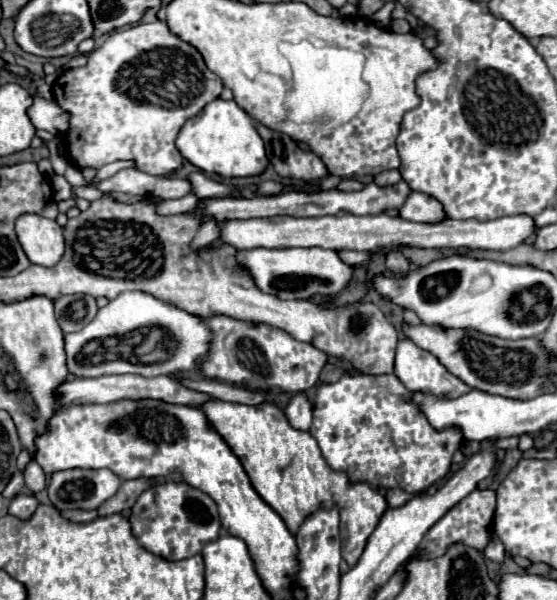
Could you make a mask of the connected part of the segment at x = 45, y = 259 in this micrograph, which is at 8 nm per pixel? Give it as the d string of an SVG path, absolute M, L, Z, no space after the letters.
M20 215L16 219L16 235L28 259L36 265L52 267L64 253L62 227L42 215Z

